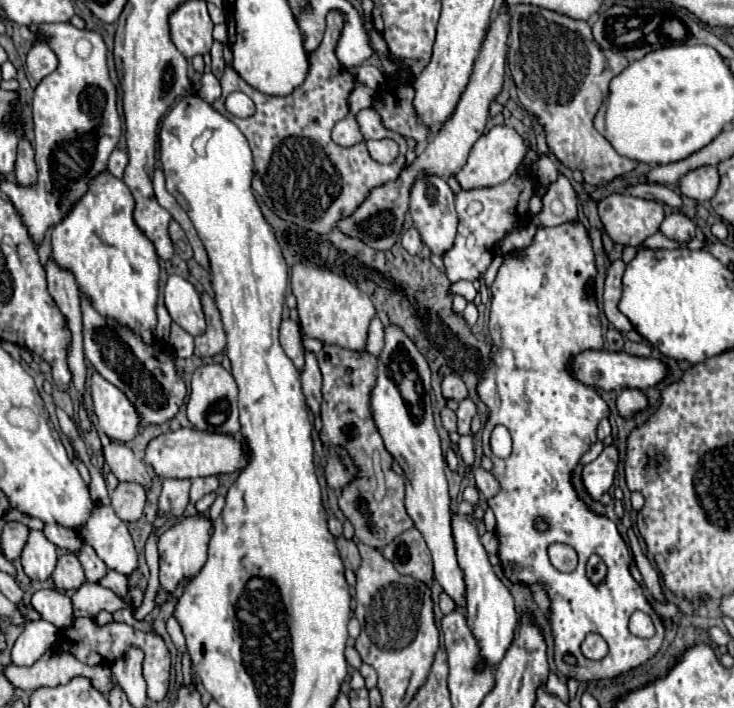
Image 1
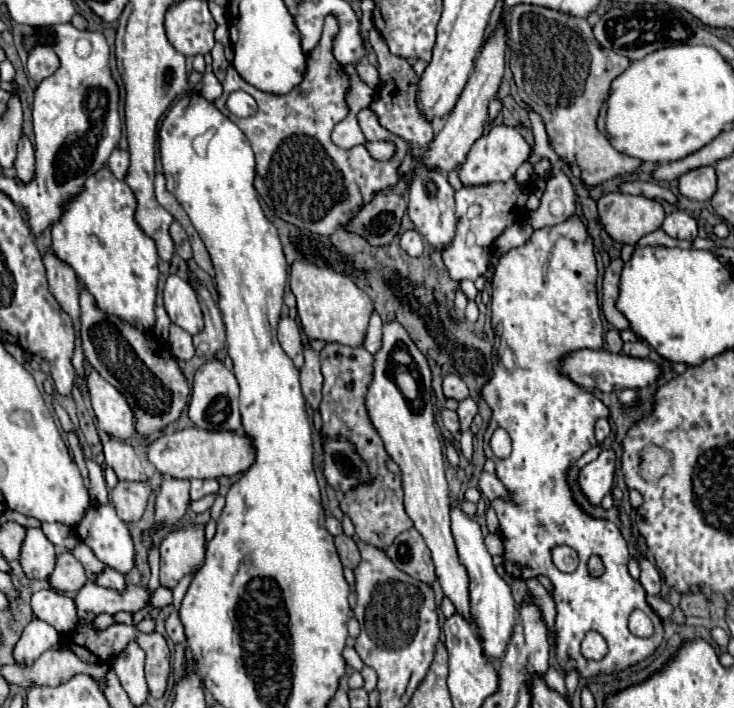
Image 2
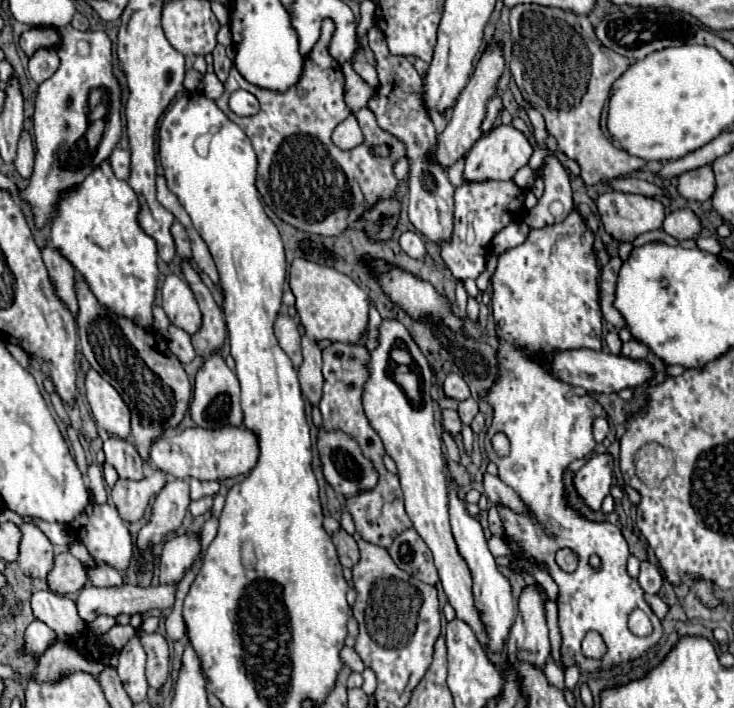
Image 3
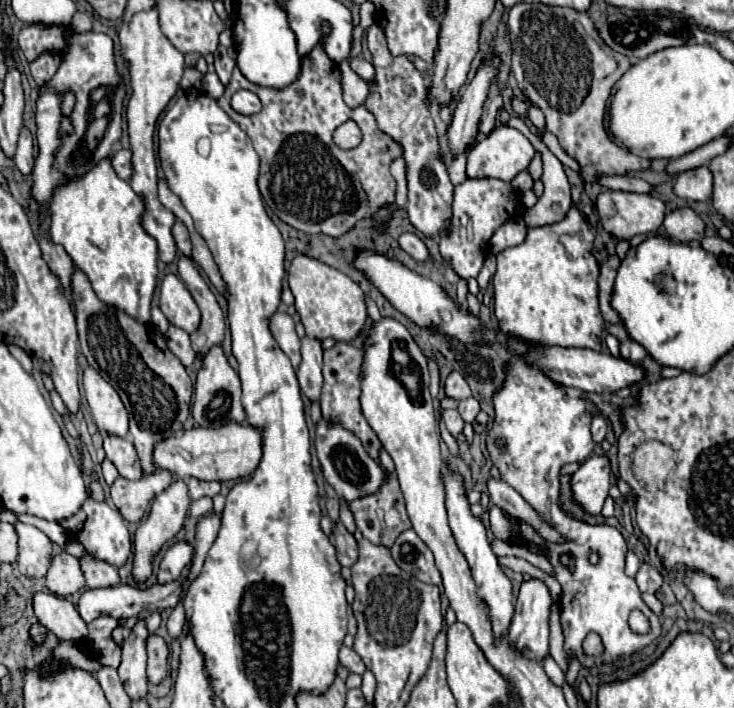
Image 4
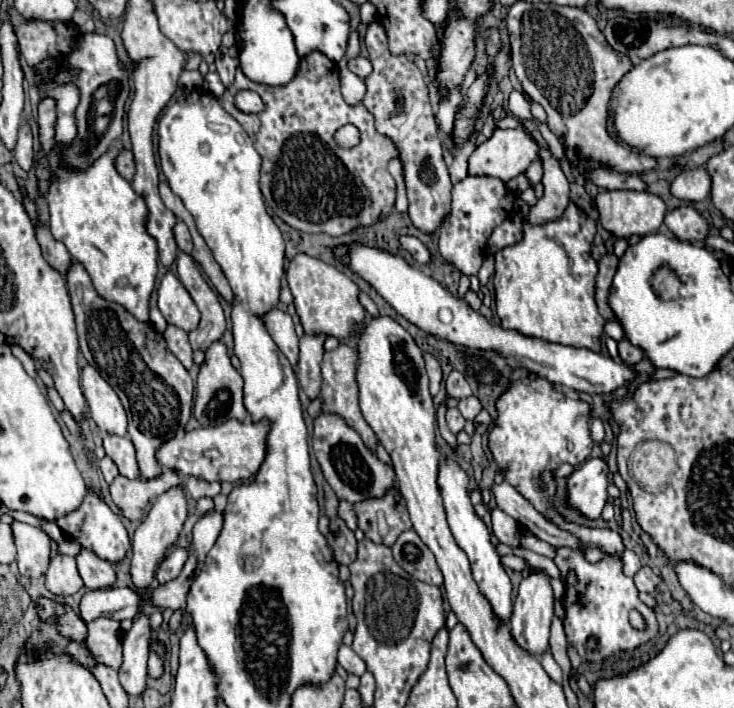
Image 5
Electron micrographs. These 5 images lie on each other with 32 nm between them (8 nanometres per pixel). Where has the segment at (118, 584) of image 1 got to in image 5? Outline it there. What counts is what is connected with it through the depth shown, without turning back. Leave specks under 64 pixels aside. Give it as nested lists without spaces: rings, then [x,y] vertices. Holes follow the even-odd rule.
[[[82,548],[78,552],[76,564],[78,564],[78,572],[84,580],[84,586],[90,590],[106,588],[106,586],[114,584],[114,580],[116,580],[114,566],[108,560],[98,558],[94,552],[88,552],[86,548]]]

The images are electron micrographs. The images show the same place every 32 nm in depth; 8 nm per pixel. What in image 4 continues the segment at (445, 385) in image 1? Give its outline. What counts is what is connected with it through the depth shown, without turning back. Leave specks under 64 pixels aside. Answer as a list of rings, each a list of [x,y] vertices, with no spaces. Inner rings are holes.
[[[452,372],[452,374],[446,378],[444,390],[446,390],[446,396],[456,398],[456,400],[464,400],[464,398],[470,398],[470,396],[472,396],[472,392],[470,392],[464,376],[460,376],[458,372]]]

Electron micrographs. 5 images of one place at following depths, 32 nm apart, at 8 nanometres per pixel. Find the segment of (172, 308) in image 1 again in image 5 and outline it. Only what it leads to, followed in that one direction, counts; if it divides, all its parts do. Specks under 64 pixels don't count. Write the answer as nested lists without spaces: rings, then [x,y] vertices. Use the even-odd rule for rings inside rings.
[[[168,272],[158,286],[158,308],[168,324],[174,324],[186,332],[194,330],[200,322],[200,312],[194,300],[172,272]]]

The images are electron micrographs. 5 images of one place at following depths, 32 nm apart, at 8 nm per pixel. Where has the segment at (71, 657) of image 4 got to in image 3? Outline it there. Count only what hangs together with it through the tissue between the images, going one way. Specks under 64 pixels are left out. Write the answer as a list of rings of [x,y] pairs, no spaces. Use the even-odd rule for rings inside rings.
[[[58,640],[40,658],[40,662],[38,662],[36,670],[34,670],[34,678],[38,682],[56,682],[60,676],[64,676],[68,672],[78,672],[78,670],[96,676],[96,674],[100,674],[104,670],[104,664],[84,658],[68,642]]]

